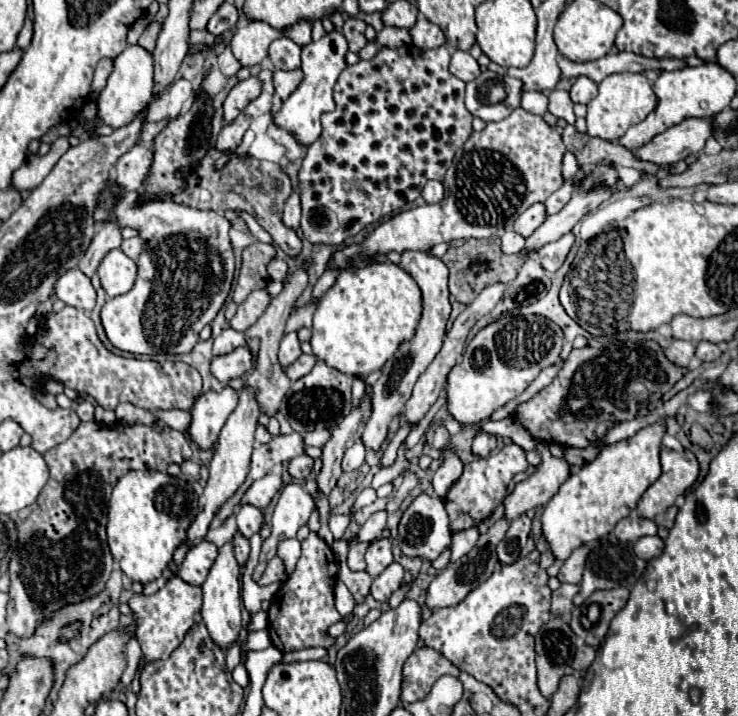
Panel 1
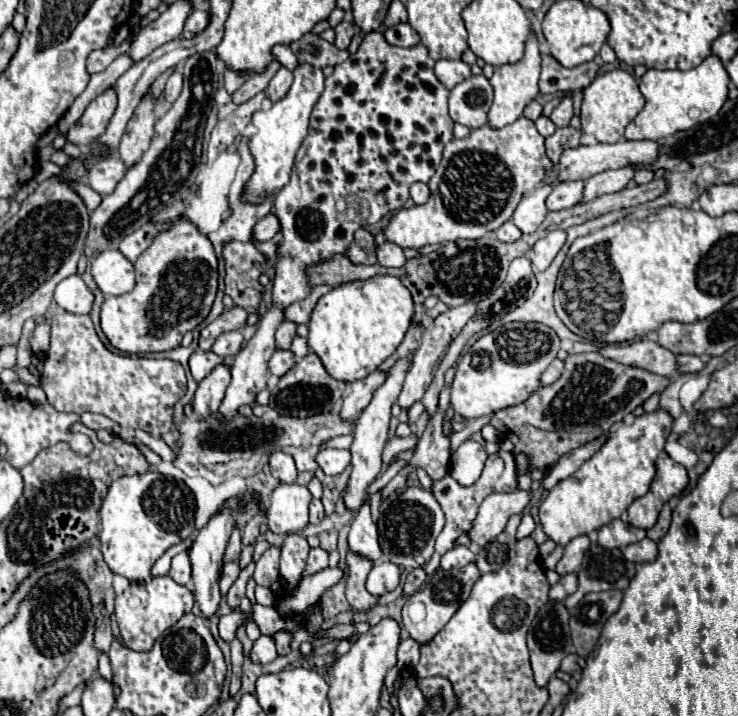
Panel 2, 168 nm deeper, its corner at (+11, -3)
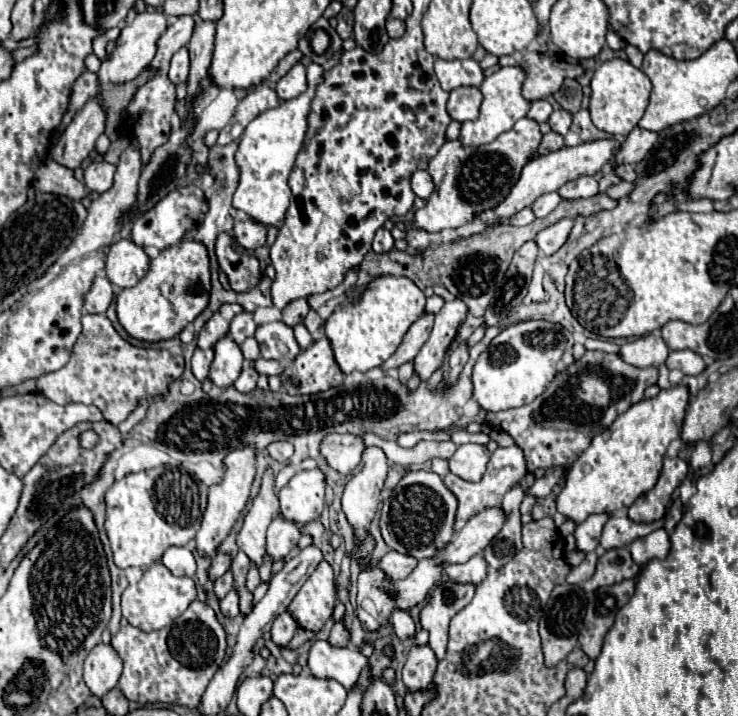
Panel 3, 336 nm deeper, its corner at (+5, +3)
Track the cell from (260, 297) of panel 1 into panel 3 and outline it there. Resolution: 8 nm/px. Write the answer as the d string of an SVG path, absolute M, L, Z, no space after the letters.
M226 304L220 306L218 312L214 312L214 316L204 324L204 328L198 334L198 348L208 350L212 348L224 334L228 334L230 328L230 320L242 312L242 306L234 306L234 304Z

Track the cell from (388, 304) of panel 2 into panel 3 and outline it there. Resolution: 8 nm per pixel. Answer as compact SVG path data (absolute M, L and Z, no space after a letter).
M378 276L366 286L354 286L326 322L326 336L344 374L368 372L384 364L400 346L404 334L424 314L426 296L406 276Z

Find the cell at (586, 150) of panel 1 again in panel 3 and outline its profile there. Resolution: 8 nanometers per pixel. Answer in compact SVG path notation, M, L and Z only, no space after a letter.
M548 132L542 136L542 142L538 146L538 156L544 156L548 152L554 152L554 150L560 150L562 148L562 136L560 134L554 134L554 132Z

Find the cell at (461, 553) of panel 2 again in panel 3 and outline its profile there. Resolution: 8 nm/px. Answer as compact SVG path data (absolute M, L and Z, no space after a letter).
M476 554L474 558L470 558L470 562L464 562L462 566L448 566L446 574L456 584L474 584L474 586L478 586L488 574L488 564L486 564L482 554Z

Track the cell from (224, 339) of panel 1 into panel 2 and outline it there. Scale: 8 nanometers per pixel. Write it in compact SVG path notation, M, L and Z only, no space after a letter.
M224 332L216 338L216 342L212 346L212 352L226 358L226 356L238 354L240 346L242 346L242 334L240 332Z

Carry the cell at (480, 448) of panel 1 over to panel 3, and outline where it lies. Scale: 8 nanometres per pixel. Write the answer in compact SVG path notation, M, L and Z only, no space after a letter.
M480 444L458 446L458 450L450 458L450 472L464 480L478 482L478 478L482 478L482 474L486 472L488 458L490 458L490 452L486 446L480 446Z

